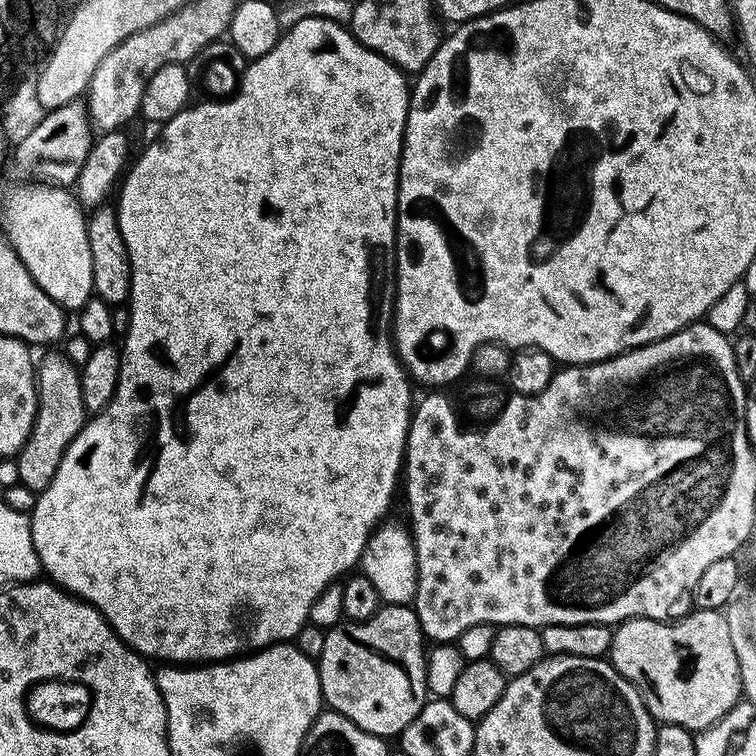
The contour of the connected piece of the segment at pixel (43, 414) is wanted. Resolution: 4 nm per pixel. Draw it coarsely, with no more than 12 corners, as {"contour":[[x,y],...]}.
{"contour":[[63,350],[35,361],[38,410],[16,457],[32,494],[90,419]]}

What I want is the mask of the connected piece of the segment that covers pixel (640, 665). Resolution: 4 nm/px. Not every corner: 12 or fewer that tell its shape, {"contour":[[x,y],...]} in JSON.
{"contour":[[723,611],[625,620],[610,663],[699,734],[744,691]]}

